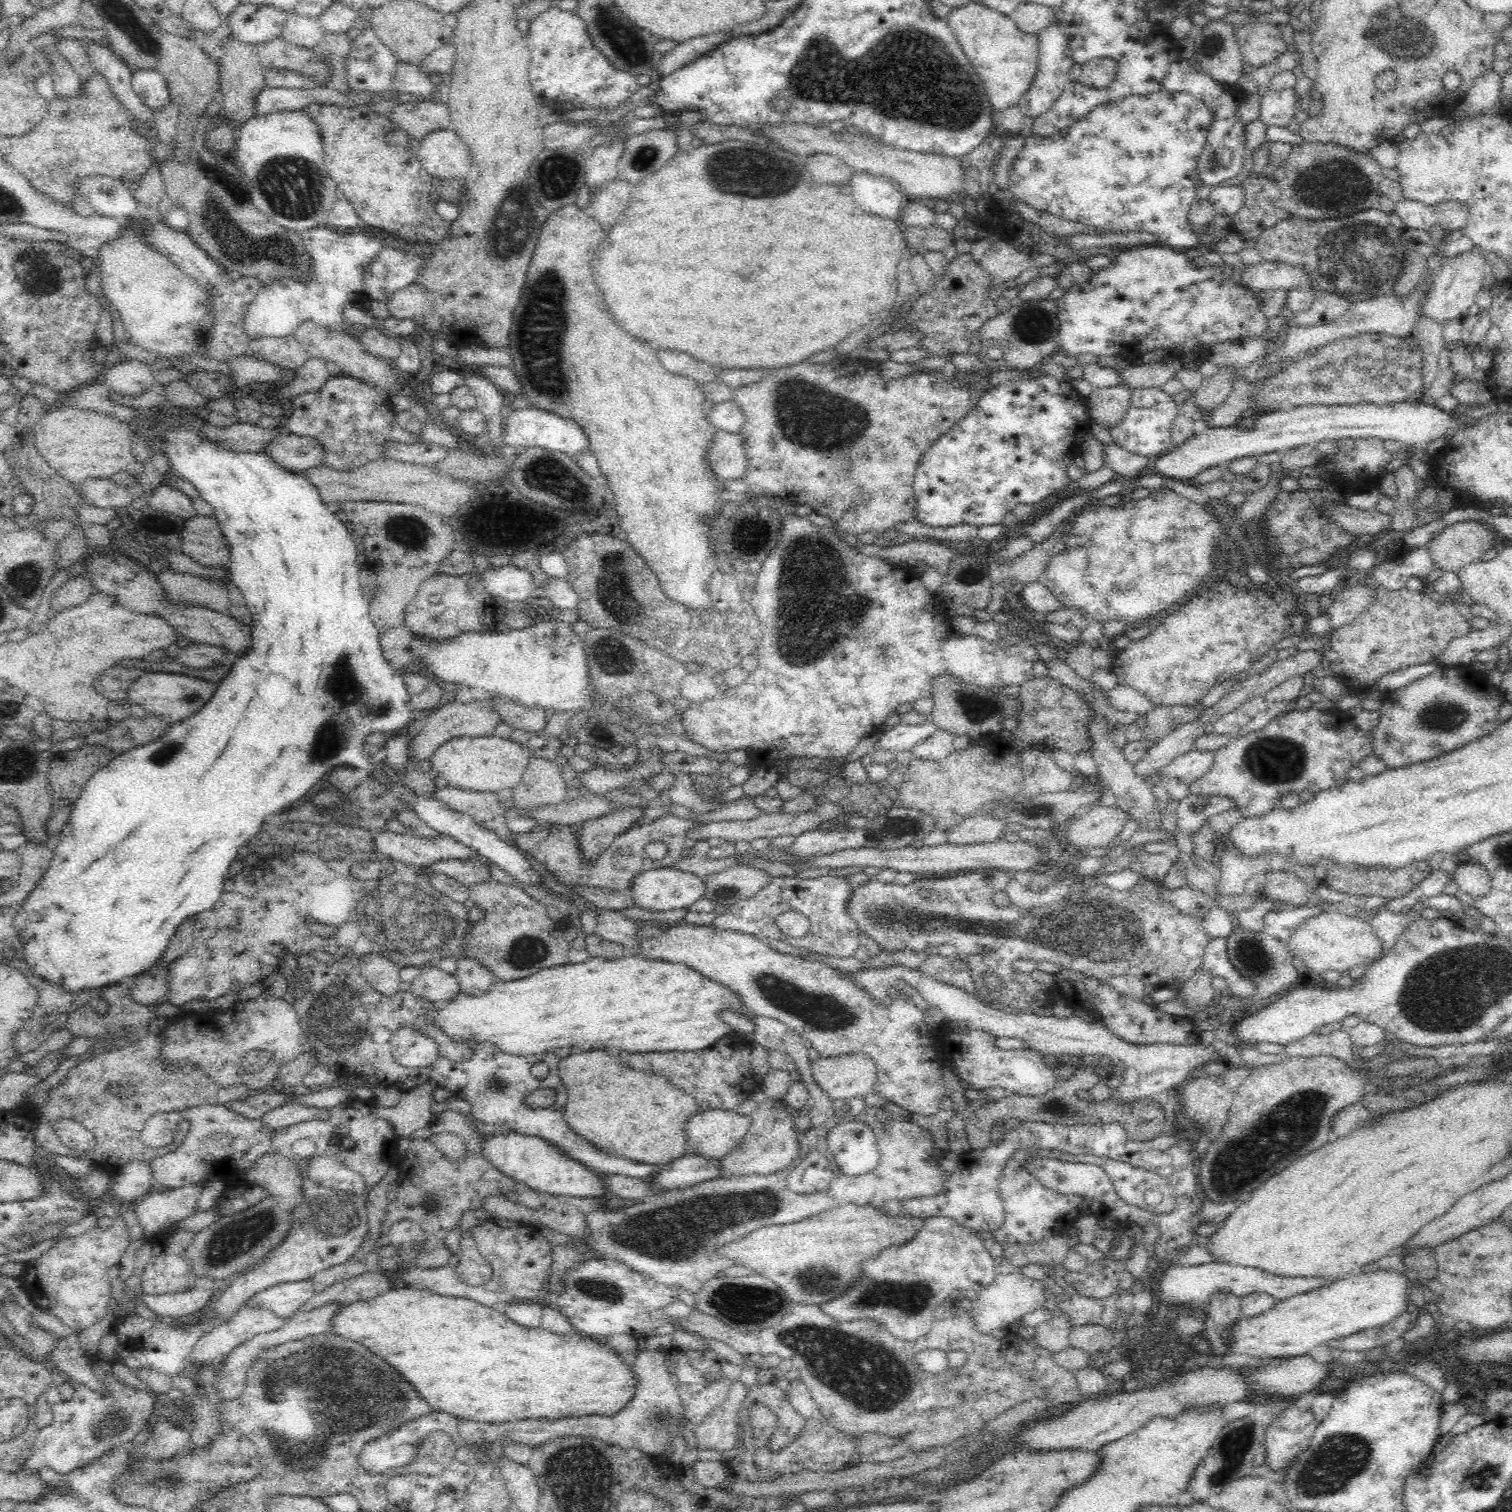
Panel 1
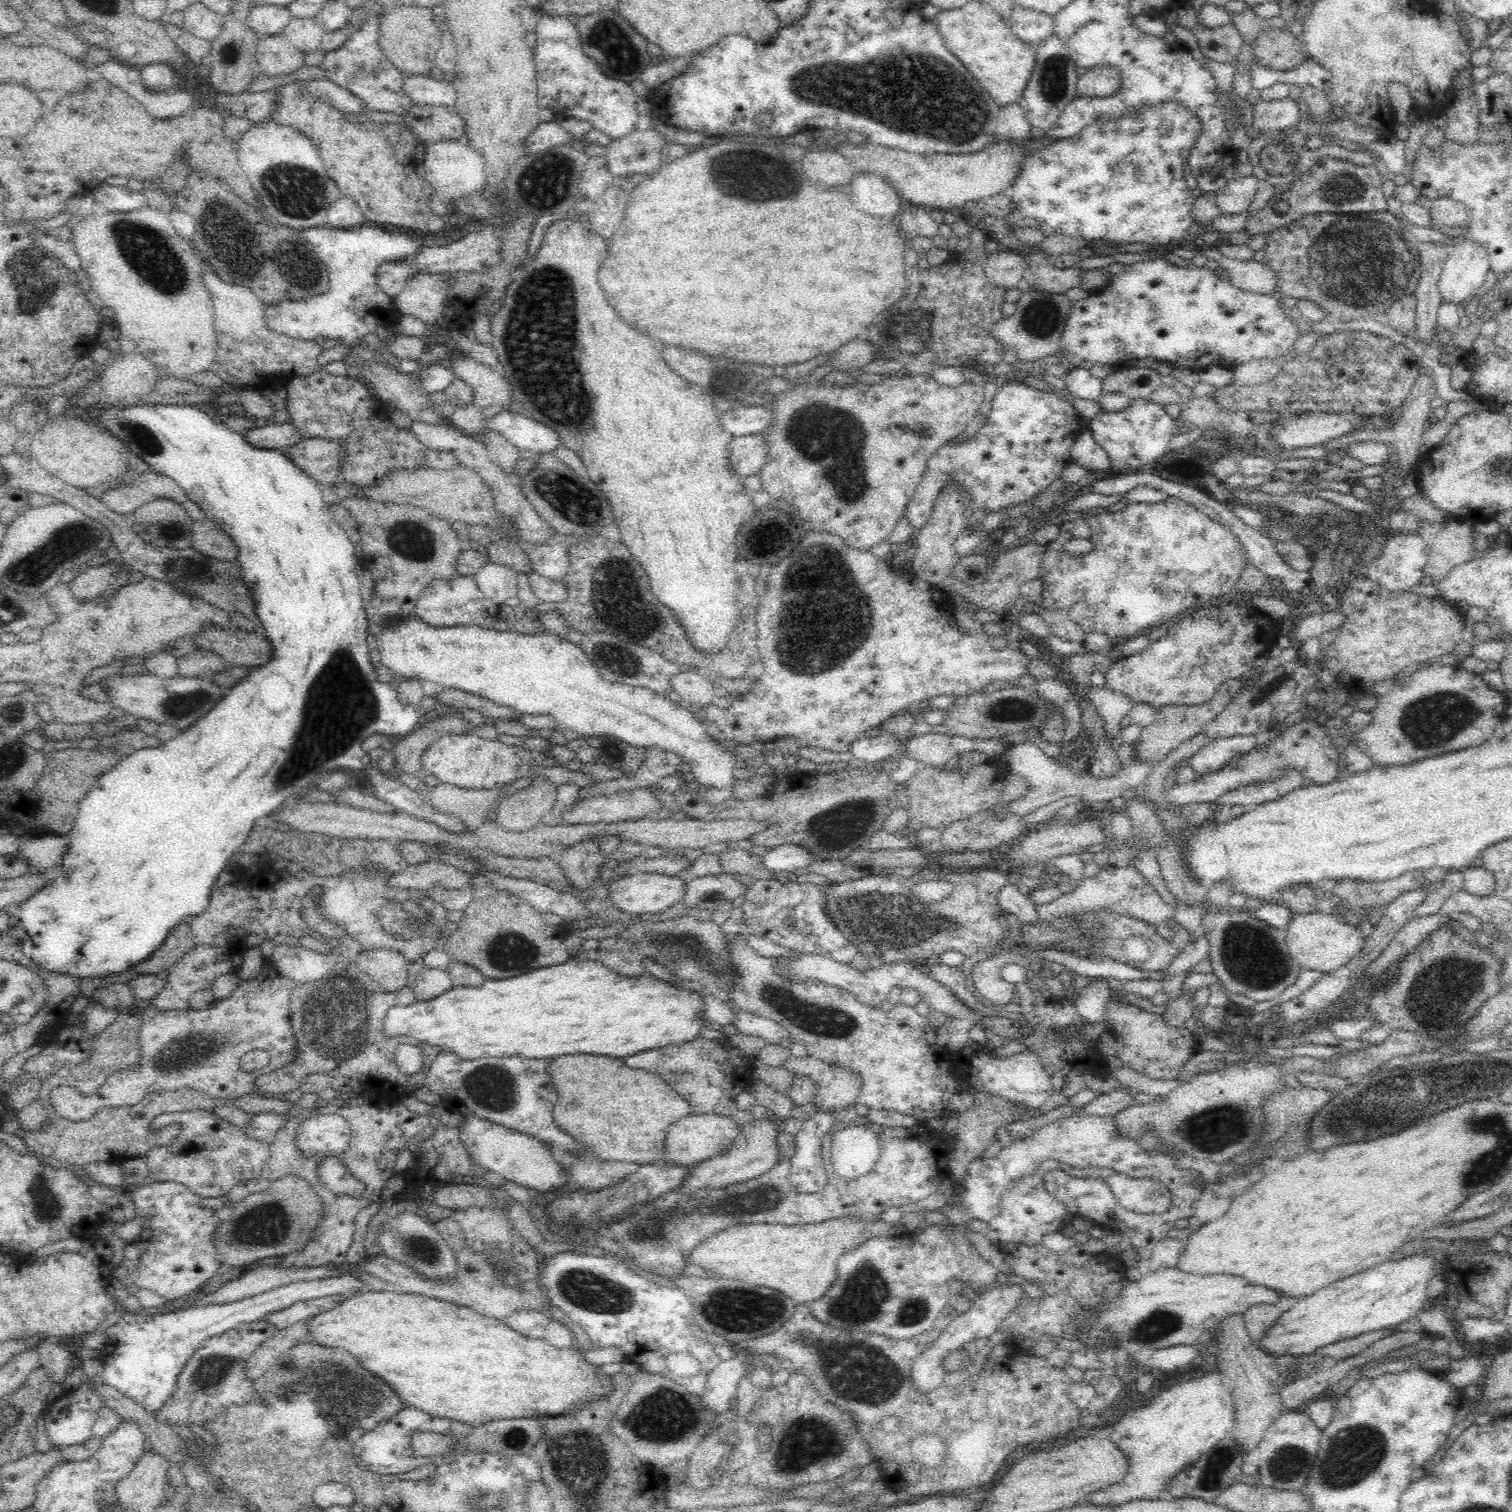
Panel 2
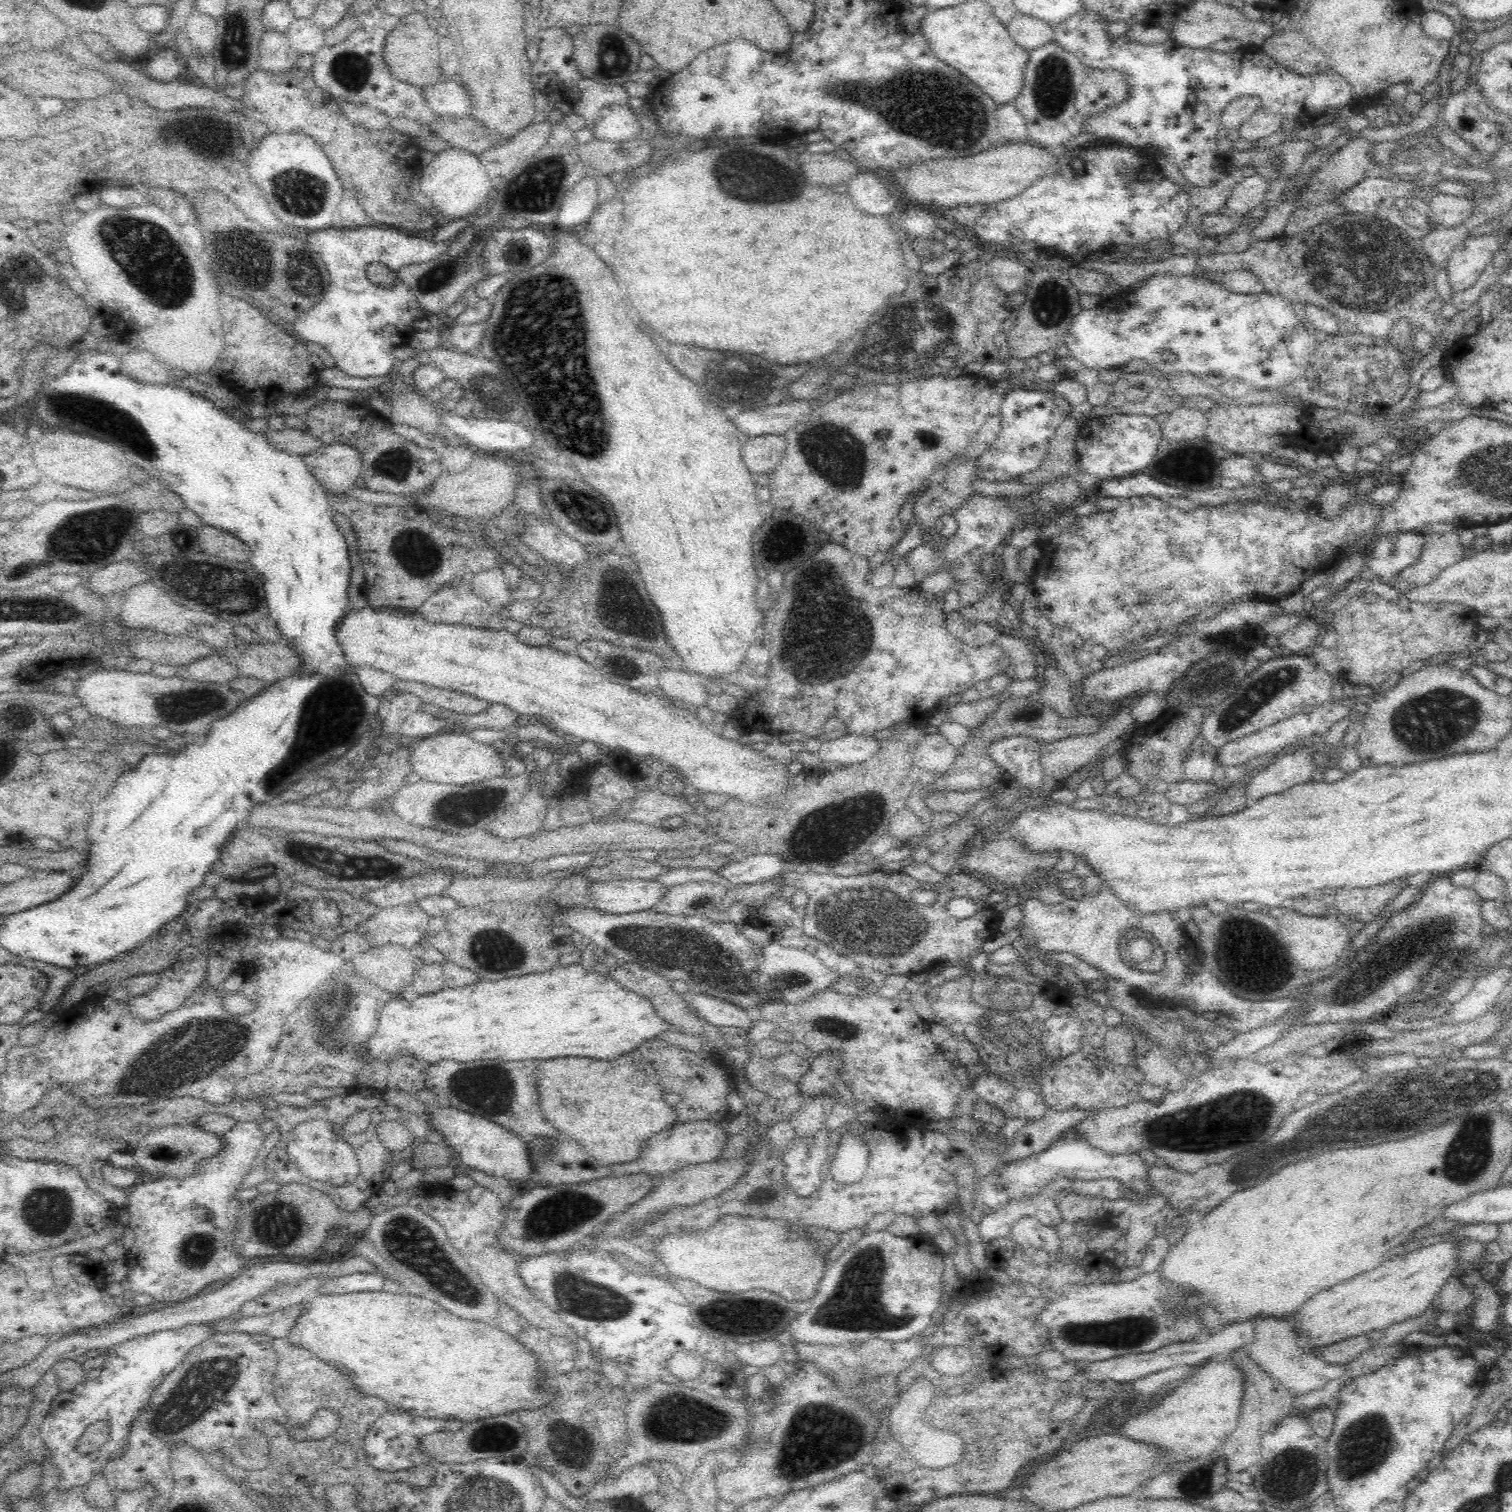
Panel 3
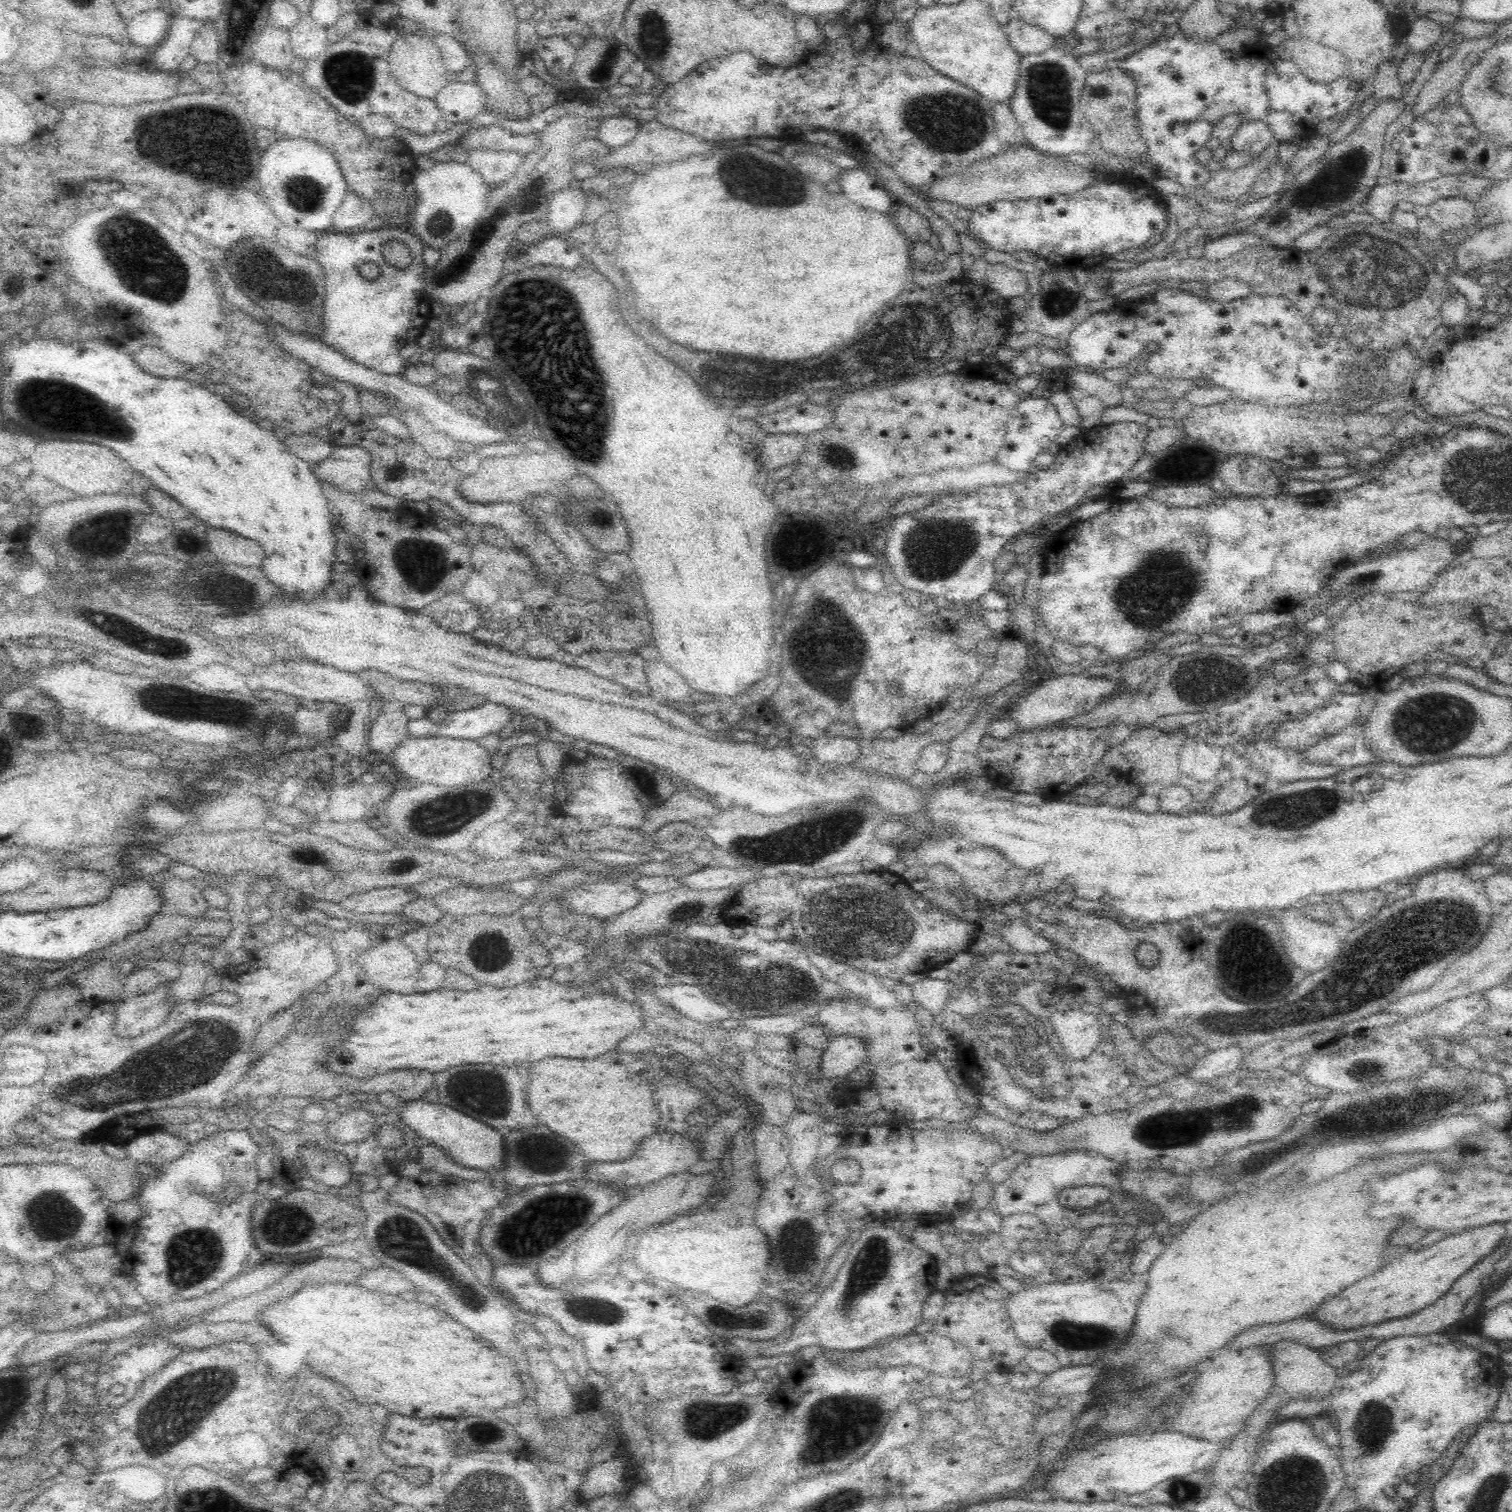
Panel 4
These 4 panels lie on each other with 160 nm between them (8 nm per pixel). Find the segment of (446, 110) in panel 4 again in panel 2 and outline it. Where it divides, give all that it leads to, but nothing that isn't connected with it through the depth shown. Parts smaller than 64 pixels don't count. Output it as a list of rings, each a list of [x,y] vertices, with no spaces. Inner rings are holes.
[[[410,75],[403,80],[404,92],[413,104],[436,105],[452,108],[456,102],[456,89],[450,81],[435,80],[428,75]]]

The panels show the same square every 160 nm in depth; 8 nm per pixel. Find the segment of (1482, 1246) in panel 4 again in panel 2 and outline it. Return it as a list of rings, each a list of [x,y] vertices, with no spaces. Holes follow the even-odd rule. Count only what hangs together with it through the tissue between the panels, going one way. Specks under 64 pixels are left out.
[[[1428,1254],[1410,1255],[1402,1259],[1402,1264],[1394,1262],[1388,1266],[1382,1262],[1322,1287],[1312,1296],[1296,1300],[1291,1310],[1283,1312],[1280,1320],[1265,1332],[1261,1350],[1275,1356],[1308,1356],[1320,1346],[1408,1322],[1427,1302],[1428,1282],[1438,1275],[1436,1265],[1435,1258]]]

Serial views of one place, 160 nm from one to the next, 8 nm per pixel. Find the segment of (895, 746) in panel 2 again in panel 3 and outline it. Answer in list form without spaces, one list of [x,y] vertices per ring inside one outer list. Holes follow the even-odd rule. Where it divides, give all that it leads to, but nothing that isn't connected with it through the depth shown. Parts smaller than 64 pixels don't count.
[[[848,734],[838,740],[826,740],[824,744],[820,744],[817,754],[822,762],[846,766],[869,759],[876,750],[878,742],[874,738]]]

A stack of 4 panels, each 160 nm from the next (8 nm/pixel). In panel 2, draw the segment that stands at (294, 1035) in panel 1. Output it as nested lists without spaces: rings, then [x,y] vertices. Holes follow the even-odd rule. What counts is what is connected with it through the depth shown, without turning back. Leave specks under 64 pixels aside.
[[[294,941],[275,945],[272,956],[266,960],[266,976],[264,978],[240,979],[236,988],[226,998],[215,998],[206,1009],[193,1009],[186,1007],[180,1010],[161,1011],[154,1006],[140,1008],[132,1006],[130,1013],[140,1017],[136,1028],[136,1050],[140,1059],[134,1062],[134,1068],[120,1068],[106,1078],[97,1091],[100,1094],[98,1108],[106,1107],[132,1107],[148,1094],[170,1094],[182,1089],[196,1089],[214,1098],[227,1098],[238,1100],[242,1095],[253,1092],[252,1080],[286,1066],[296,1054],[296,1039],[290,1024],[291,994],[296,987],[307,982],[320,980],[330,973],[339,962],[339,956],[329,952],[320,953],[313,949],[306,949]],[[250,1050],[267,1050],[270,1053],[268,1064],[256,1072],[245,1072],[240,1068],[240,1058]]]

